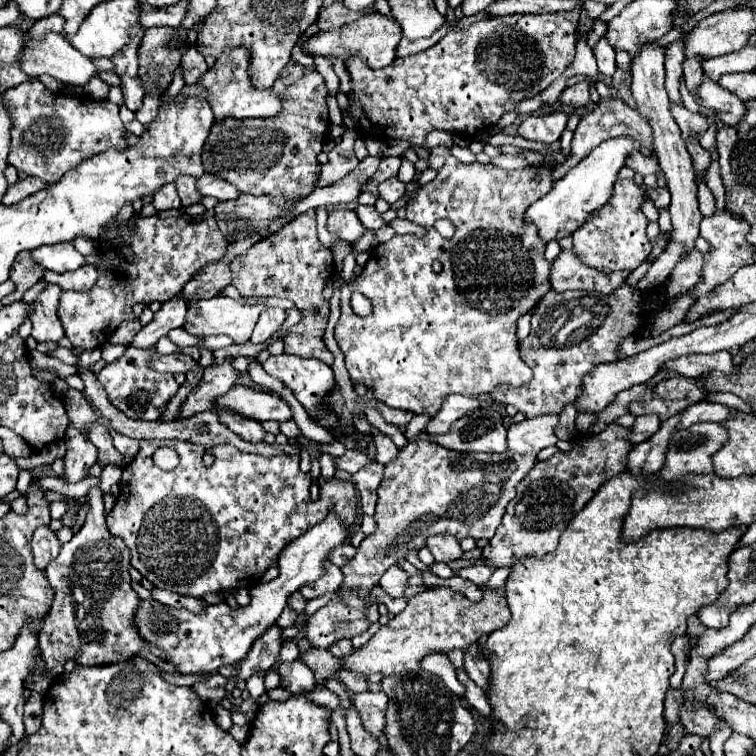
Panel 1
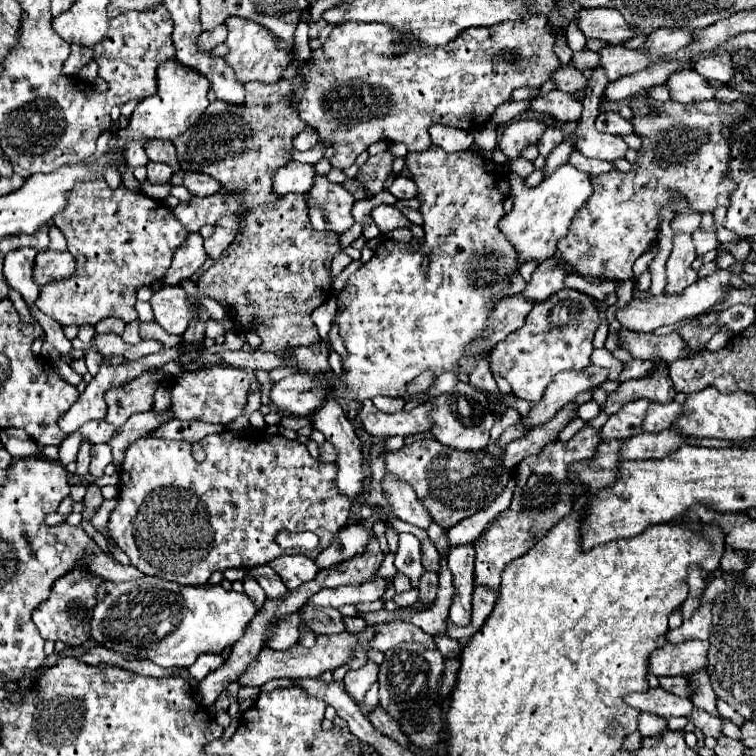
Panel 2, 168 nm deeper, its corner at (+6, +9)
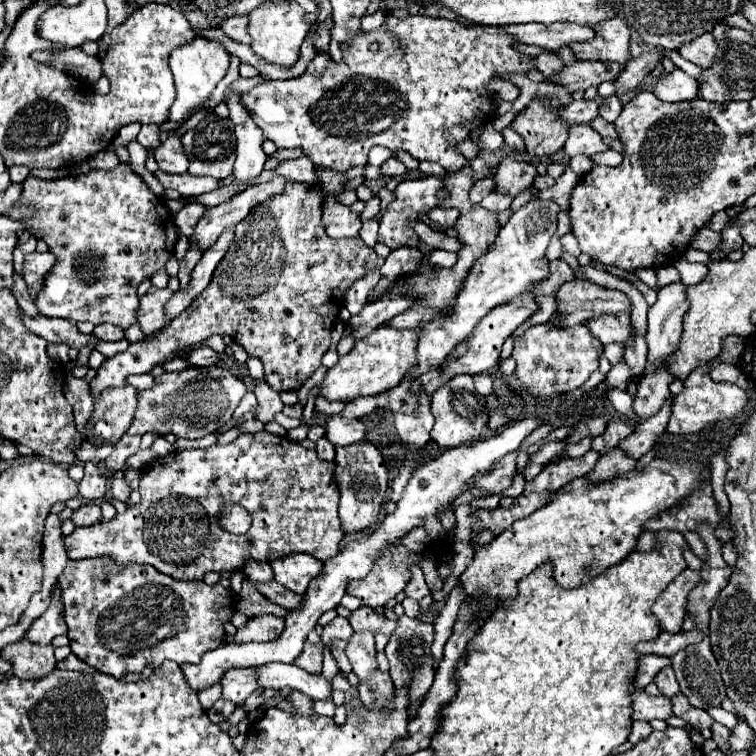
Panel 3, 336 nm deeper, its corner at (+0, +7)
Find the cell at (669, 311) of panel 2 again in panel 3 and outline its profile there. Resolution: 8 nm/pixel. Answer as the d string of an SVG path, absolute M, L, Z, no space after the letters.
M583 279L563 283L553 297L557 301L557 313L561 313L561 317L557 317L553 325L565 327L585 323L587 319L597 317L601 313L617 315L621 311L631 309L631 301L625 293L599 287Z

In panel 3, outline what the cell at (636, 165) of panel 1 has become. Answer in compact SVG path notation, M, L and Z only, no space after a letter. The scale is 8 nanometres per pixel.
M587 123L583 125L571 125L569 127L569 137L563 145L563 151L573 157L573 155L595 155L595 153L601 153L609 147L603 145L601 141L601 135L597 131L593 131Z

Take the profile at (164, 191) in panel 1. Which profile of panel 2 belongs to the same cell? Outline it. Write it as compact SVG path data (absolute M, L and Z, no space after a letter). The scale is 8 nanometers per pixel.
M153 161L147 163L147 179L149 179L151 183L155 183L155 185L167 185L171 175L173 175L173 169L171 169L169 165L153 163Z

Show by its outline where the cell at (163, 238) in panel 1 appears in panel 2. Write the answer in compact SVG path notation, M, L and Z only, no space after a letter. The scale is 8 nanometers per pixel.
M103 179L77 185L69 195L69 205L53 217L53 223L61 229L69 253L77 259L77 273L71 279L43 285L37 307L63 327L97 325L105 317L135 321L137 289L153 285L167 273L173 253L187 237L185 227L163 201L133 193L123 185L113 191Z

